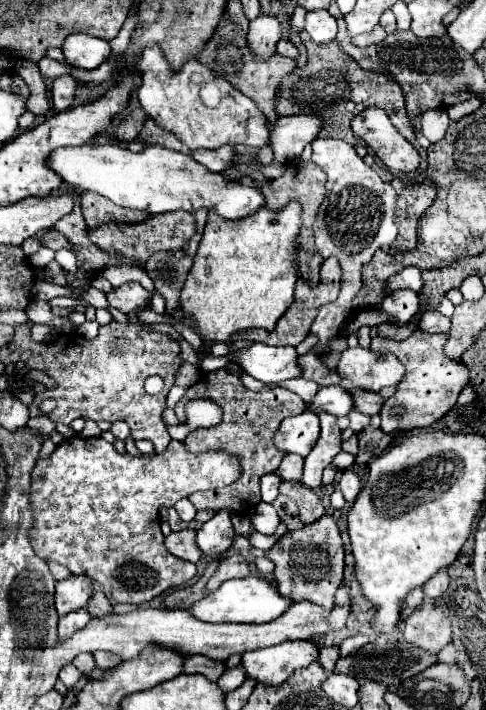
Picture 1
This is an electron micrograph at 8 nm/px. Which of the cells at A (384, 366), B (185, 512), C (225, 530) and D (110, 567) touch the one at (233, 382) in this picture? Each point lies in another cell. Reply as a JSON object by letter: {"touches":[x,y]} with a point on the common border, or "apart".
{"A":"apart","B":{"touches":[192,503]},"C":{"touches":[224,509]},"D":{"touches":[211,452]}}

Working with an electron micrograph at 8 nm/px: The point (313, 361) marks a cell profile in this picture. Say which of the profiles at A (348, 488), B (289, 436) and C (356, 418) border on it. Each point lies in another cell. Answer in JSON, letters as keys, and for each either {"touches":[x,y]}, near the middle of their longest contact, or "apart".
{"A":"apart","B":"apart","C":"apart"}

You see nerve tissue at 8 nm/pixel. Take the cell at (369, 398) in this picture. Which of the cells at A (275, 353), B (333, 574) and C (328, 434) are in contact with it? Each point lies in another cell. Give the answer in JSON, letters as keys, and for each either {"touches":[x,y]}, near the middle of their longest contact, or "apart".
{"A":"apart","B":"apart","C":"apart"}

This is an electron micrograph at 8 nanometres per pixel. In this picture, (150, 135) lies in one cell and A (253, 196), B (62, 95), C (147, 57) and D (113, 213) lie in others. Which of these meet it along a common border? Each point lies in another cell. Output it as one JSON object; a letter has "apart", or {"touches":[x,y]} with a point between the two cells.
{"A":{"touches":[167,147]},"B":"apart","C":{"touches":[169,131]},"D":"apart"}

